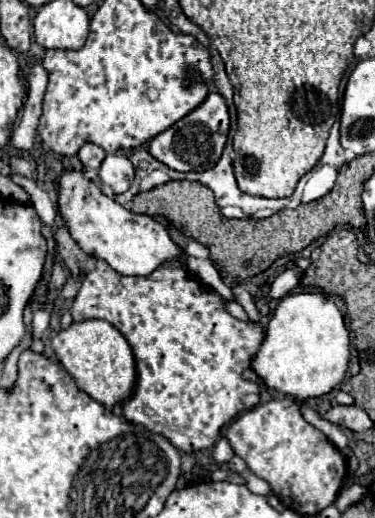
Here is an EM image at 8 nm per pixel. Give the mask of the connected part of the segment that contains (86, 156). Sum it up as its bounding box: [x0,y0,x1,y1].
[78,142,106,170]

